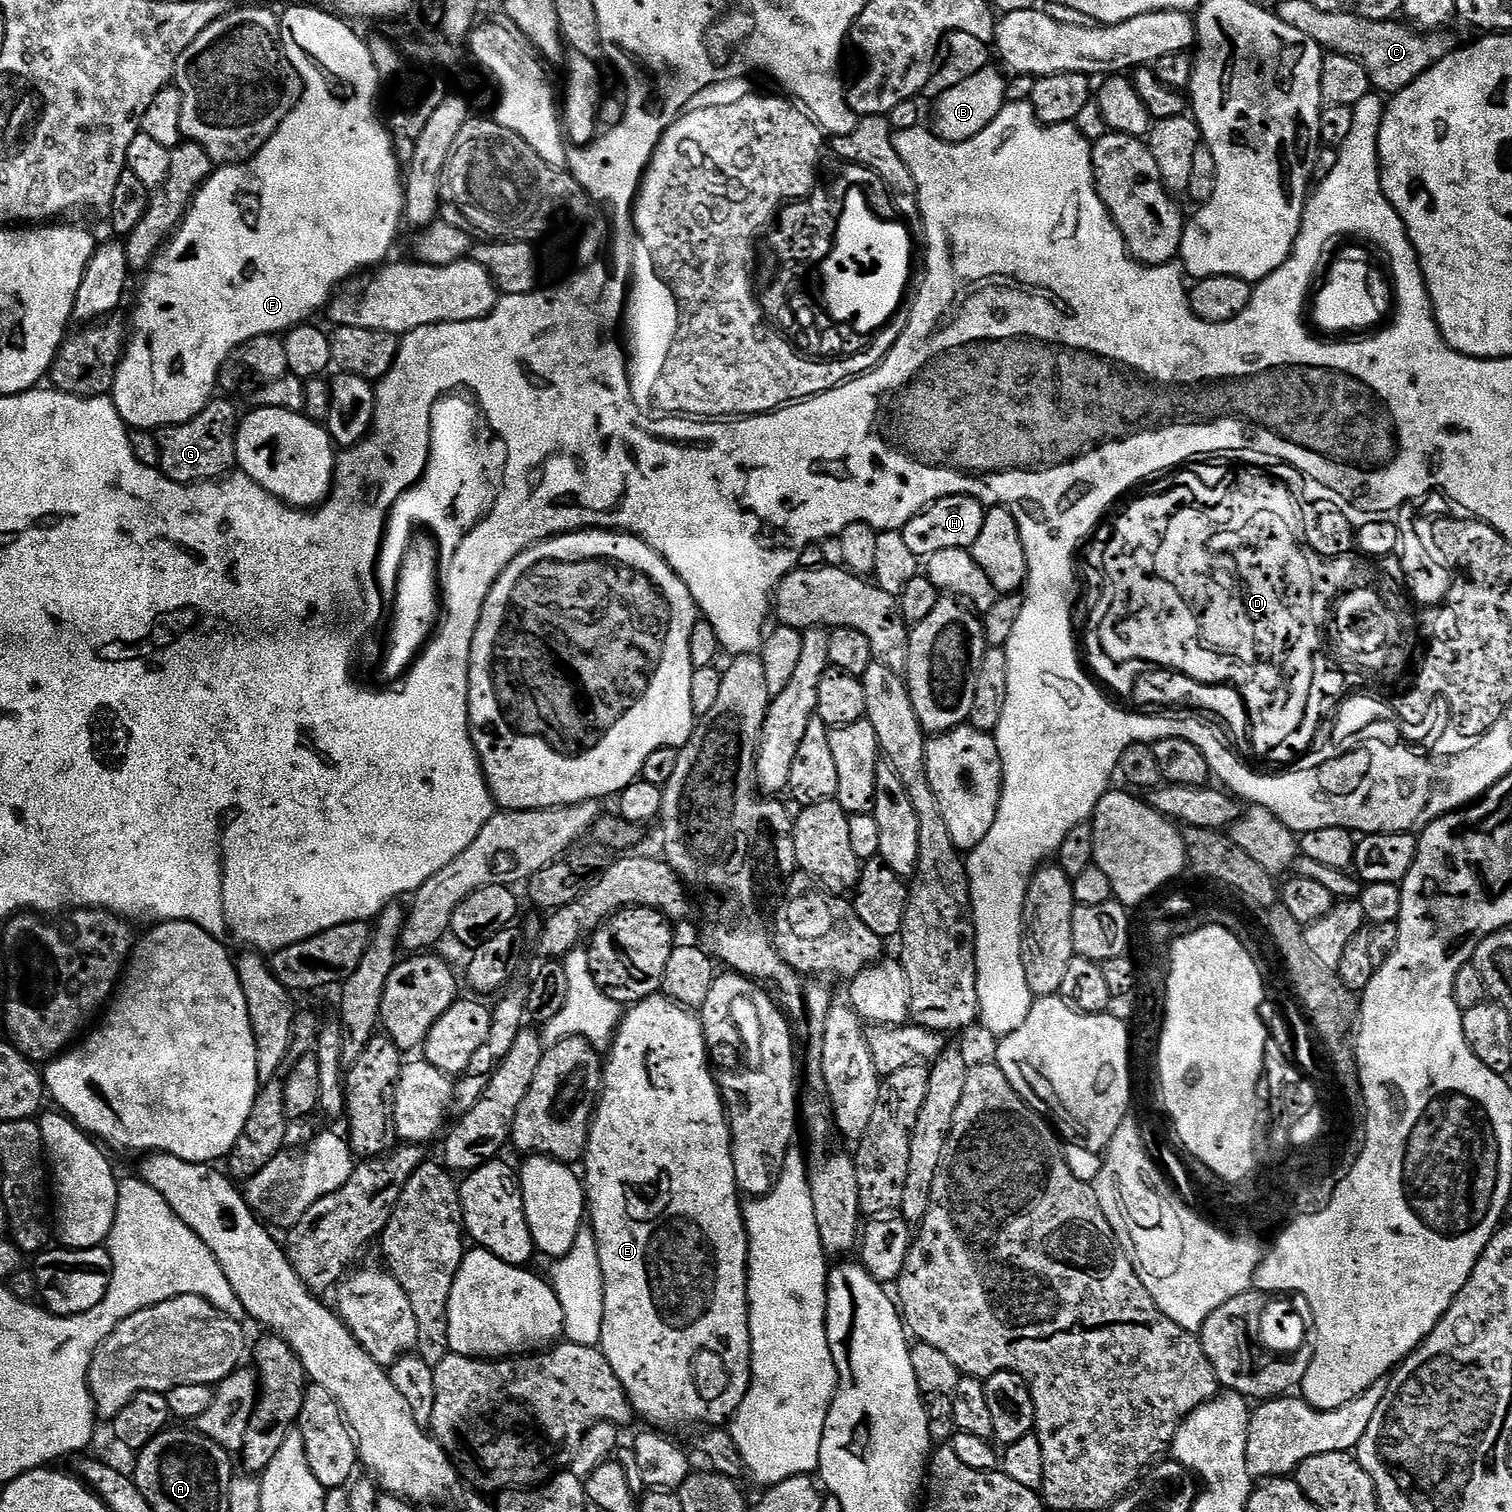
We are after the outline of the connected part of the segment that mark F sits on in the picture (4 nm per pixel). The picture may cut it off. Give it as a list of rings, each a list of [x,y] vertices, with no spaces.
[[[305,6],[305,8],[288,8],[282,12],[280,16],[280,41],[284,47],[284,51],[292,57],[292,64],[300,71],[300,79],[304,82],[304,93],[300,95],[300,101],[292,107],[292,112],[278,126],[278,130],[268,139],[266,146],[262,146],[262,150],[258,150],[258,154],[253,156],[251,160],[246,160],[242,164],[226,164],[217,167],[212,175],[200,185],[196,195],[192,197],[192,205],[189,206],[188,212],[185,213],[183,220],[180,221],[179,228],[173,231],[170,239],[165,243],[164,247],[156,253],[156,259],[152,261],[147,269],[148,277],[144,280],[144,285],[140,288],[140,293],[136,296],[136,305],[132,308],[132,324],[130,320],[130,335],[126,340],[124,355],[120,357],[120,364],[116,367],[116,377],[112,383],[112,391],[110,393],[112,400],[116,404],[118,414],[123,418],[125,425],[132,430],[159,430],[167,428],[170,424],[181,424],[190,418],[194,418],[201,410],[206,407],[209,400],[213,399],[214,393],[217,391],[218,381],[220,378],[220,368],[226,362],[226,358],[230,358],[232,351],[239,346],[250,342],[259,336],[270,336],[273,334],[286,334],[292,328],[298,327],[299,324],[307,324],[313,319],[312,315],[315,312],[323,313],[327,309],[329,300],[332,299],[337,288],[344,283],[345,280],[351,280],[357,274],[363,273],[365,270],[375,269],[377,266],[383,265],[389,259],[388,251],[392,248],[392,243],[396,240],[396,231],[399,230],[400,224],[402,228],[402,217],[404,215],[404,185],[402,183],[402,164],[396,159],[396,150],[392,147],[391,135],[383,123],[376,121],[376,91],[382,87],[380,72],[374,66],[374,58],[370,54],[365,37],[360,37],[354,29],[351,28],[351,23],[345,22],[341,17],[325,12],[323,8],[314,8]]]

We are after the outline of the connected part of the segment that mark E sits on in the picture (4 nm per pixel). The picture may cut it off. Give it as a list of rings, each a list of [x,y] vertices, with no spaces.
[[[647,996],[621,1015],[608,1050],[602,1064],[602,1087],[592,1114],[592,1127],[588,1130],[588,1145],[582,1161],[586,1216],[598,1246],[598,1262],[602,1262],[604,1279],[602,1338],[598,1347],[606,1362],[610,1362],[614,1374],[618,1374],[618,1382],[622,1382],[633,1413],[648,1423],[645,1425],[668,1430],[671,1424],[689,1420],[699,1426],[720,1426],[735,1417],[752,1381],[752,1339],[748,1325],[748,1231],[744,1229],[742,1193],[736,1187],[732,1132],[728,1128],[724,1098],[710,1067],[708,1048],[704,1045],[704,1027],[689,1009],[672,1003],[667,996]]]

